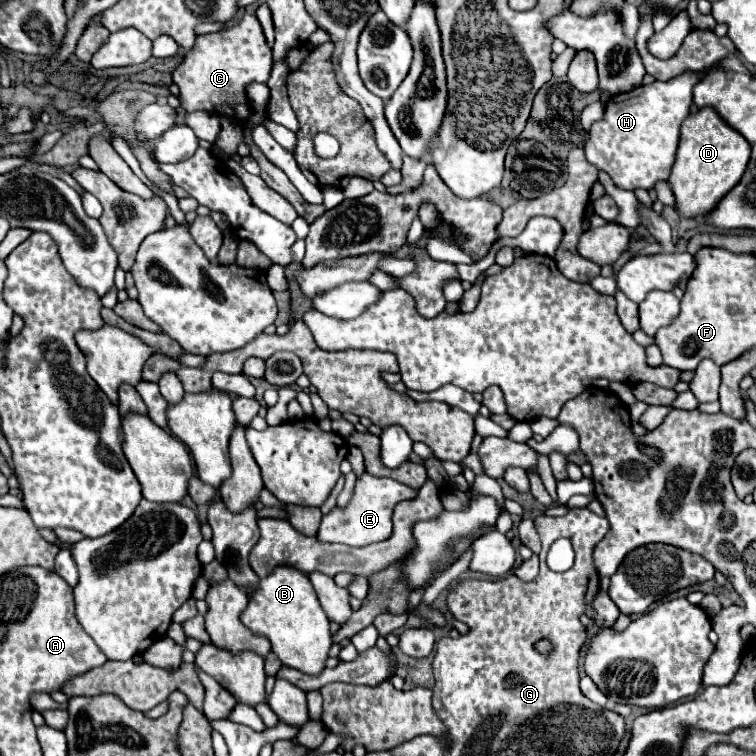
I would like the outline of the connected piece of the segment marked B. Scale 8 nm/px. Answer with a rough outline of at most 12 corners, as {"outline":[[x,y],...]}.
{"outline":[[308,576],[260,580],[242,622],[282,664],[320,676],[330,620]]}

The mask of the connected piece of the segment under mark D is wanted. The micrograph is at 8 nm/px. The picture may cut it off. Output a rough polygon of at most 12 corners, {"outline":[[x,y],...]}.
{"outline":[[712,110],[690,114],[668,184],[704,218],[740,182],[750,144]]}

